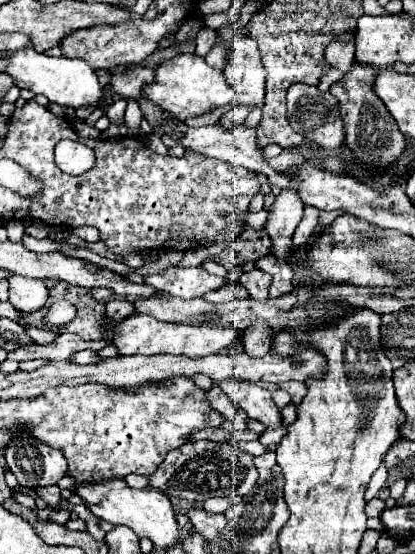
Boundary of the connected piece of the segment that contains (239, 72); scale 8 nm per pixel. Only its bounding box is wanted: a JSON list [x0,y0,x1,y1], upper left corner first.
[221,26,265,108]

